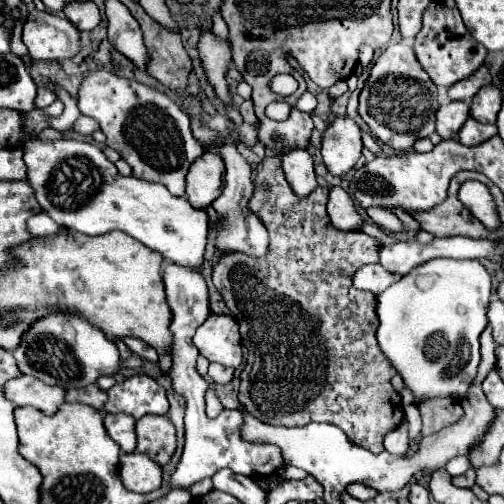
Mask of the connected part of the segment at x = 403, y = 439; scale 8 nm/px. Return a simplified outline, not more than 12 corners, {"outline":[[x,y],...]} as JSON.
{"outline":[[408,425],[390,431],[384,449],[394,455],[408,453]]}

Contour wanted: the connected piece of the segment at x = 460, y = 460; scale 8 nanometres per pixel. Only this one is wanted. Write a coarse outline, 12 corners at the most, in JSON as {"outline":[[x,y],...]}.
{"outline":[[468,457],[448,461],[450,475],[464,475],[472,465]]}

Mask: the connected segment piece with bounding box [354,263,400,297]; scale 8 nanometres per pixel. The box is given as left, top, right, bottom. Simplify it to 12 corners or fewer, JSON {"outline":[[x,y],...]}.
{"outline":[[364,265],[354,275],[360,291],[376,297],[400,277],[382,265]]}

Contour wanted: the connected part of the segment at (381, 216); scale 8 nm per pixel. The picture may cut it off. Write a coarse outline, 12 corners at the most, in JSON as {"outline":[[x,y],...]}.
{"outline":[[370,207],[370,219],[388,233],[404,233],[402,221],[384,207]]}

